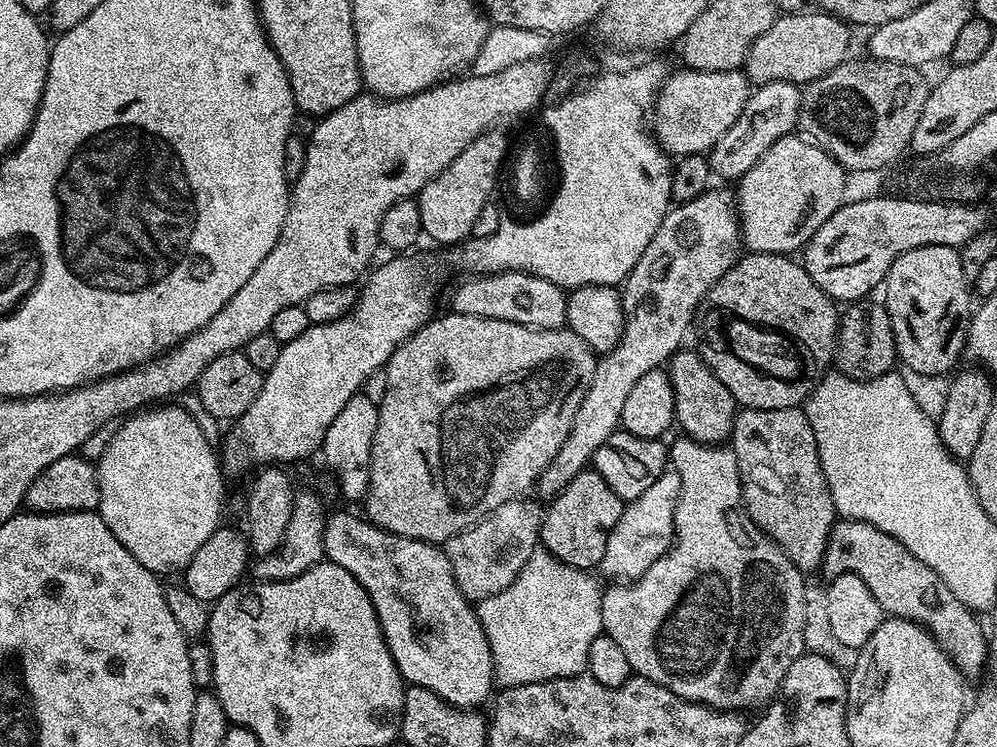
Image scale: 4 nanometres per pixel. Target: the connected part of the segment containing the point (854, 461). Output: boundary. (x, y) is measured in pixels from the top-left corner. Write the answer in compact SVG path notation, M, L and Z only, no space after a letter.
M895 371L873 380L851 380L843 374L835 375L825 375L825 380L813 387L806 411L837 513L849 520L878 526L878 530L890 534L890 538L898 538L898 542L902 542L918 562L926 562L946 586L955 589L956 580L961 579L962 587L970 587L971 578L964 576L972 568L964 557L964 507L973 503L974 496L968 490L956 492L956 480L965 479L966 468L944 448L937 421L920 409L919 402Z

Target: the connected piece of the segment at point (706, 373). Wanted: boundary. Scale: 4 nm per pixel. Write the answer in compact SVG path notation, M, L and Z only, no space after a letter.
M681 350L672 355L672 359L666 365L666 371L672 389L676 395L675 423L680 424L680 428L685 437L690 440L697 440L700 444L723 445L732 435L732 424L736 420L738 405L736 400L714 378L714 370L702 362L699 351Z

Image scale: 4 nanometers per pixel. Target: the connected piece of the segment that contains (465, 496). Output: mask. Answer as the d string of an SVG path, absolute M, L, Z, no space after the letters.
M449 311L448 316L437 315L419 328L406 342L394 350L394 354L384 365L386 372L386 396L378 406L378 430L374 430L372 443L372 465L368 483L367 519L382 530L393 532L406 538L421 540L427 544L443 545L454 534L476 524L490 510L502 506L508 500L523 497L527 488L531 489L539 480L542 470L562 450L562 442L572 433L572 423L584 401L586 390L596 373L597 353L592 351L571 328L527 328L514 322L471 316Z

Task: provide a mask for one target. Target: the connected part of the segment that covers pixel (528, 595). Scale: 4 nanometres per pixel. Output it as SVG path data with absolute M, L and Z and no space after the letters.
M537 548L519 571L518 578L496 595L479 601L477 616L490 642L495 664L495 681L501 687L524 685L530 682L552 680L558 676L581 675L586 669L590 645L603 633L601 622L600 586L585 569L561 562L543 548Z

